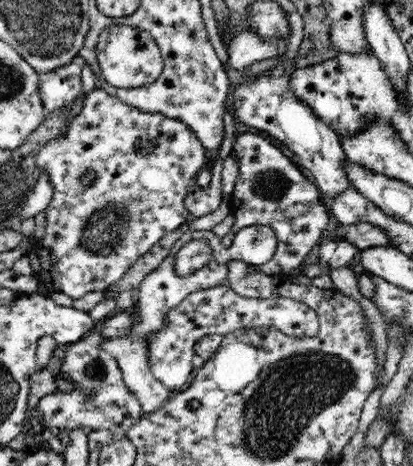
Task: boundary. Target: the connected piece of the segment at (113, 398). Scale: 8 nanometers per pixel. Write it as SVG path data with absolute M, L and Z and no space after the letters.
M95 330L76 343L69 344L60 373L74 385L70 392L56 389L43 396L37 404L37 415L41 427L53 433L84 429L93 431L110 430L126 433L143 416L140 401L128 391L117 361L106 351L101 342L103 337Z

